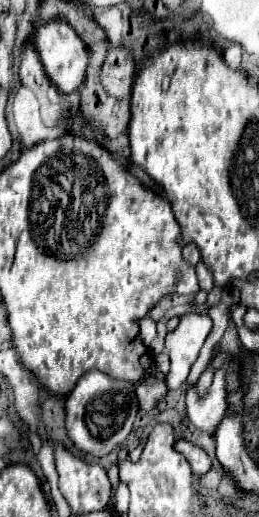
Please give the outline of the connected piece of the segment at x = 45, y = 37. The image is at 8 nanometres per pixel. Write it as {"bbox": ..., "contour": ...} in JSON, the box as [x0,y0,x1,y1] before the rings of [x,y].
{"bbox":[33,18,87,94],"contour":[[[53,18],[53,20],[37,26],[35,34],[33,34],[33,44],[35,44],[35,50],[39,52],[39,58],[45,66],[49,80],[61,92],[69,94],[83,84],[85,70],[87,70],[87,46],[81,40],[81,36],[63,18]]]}

